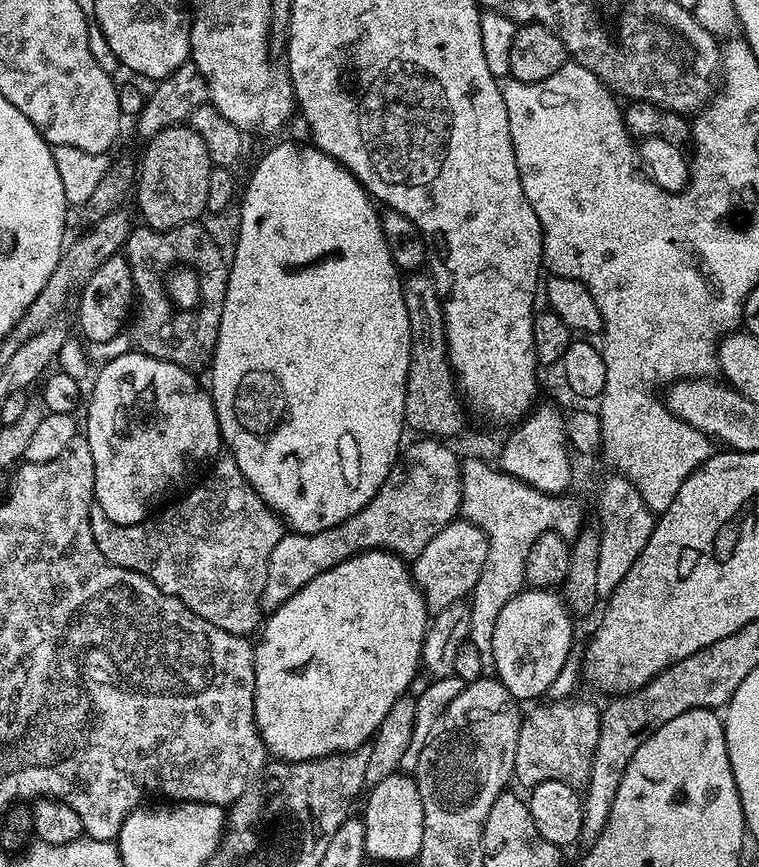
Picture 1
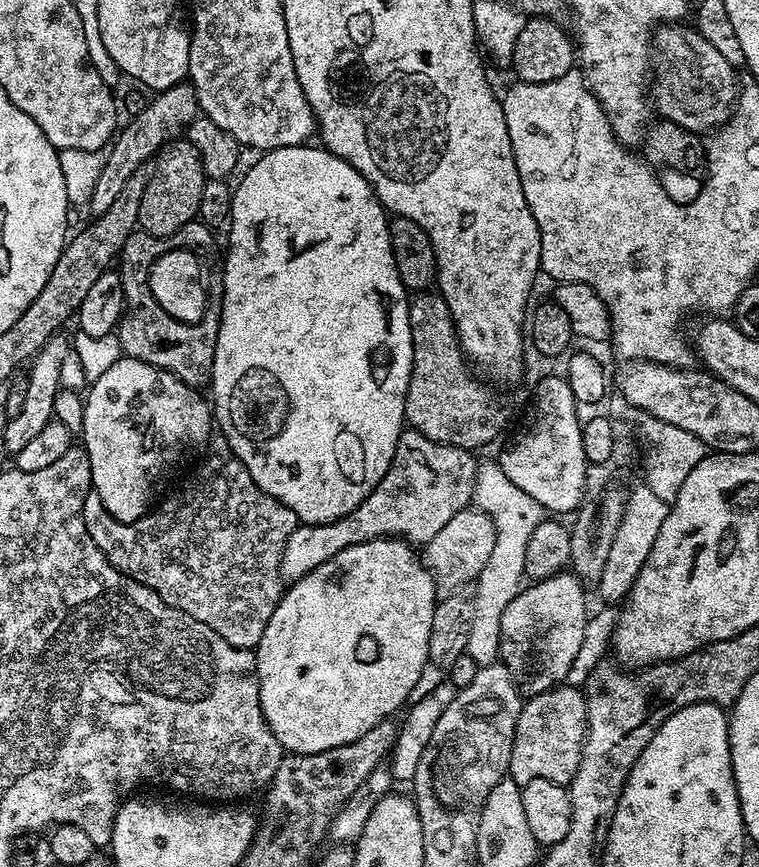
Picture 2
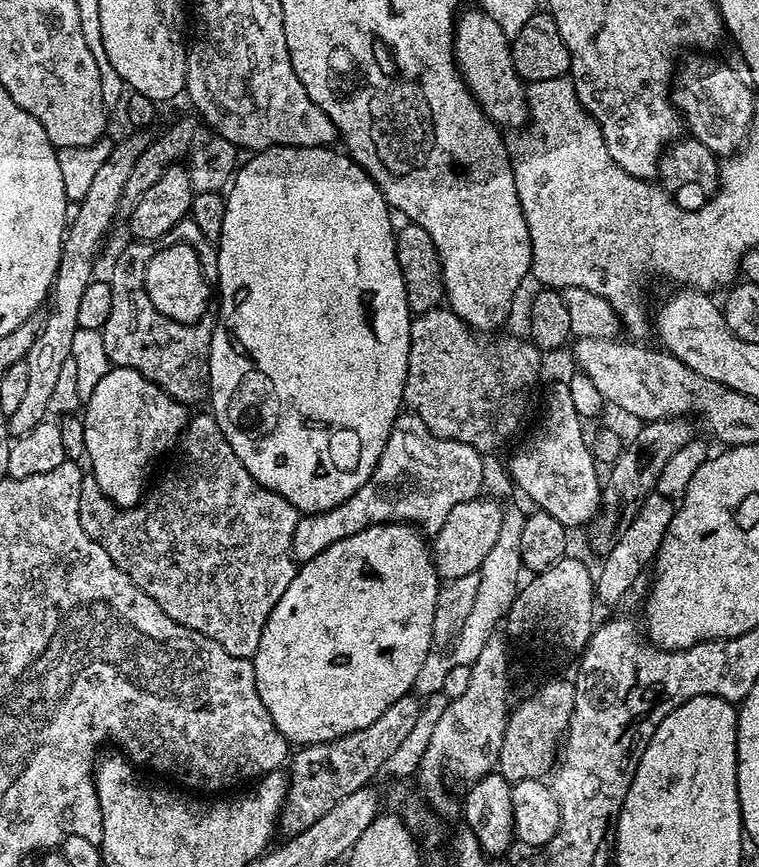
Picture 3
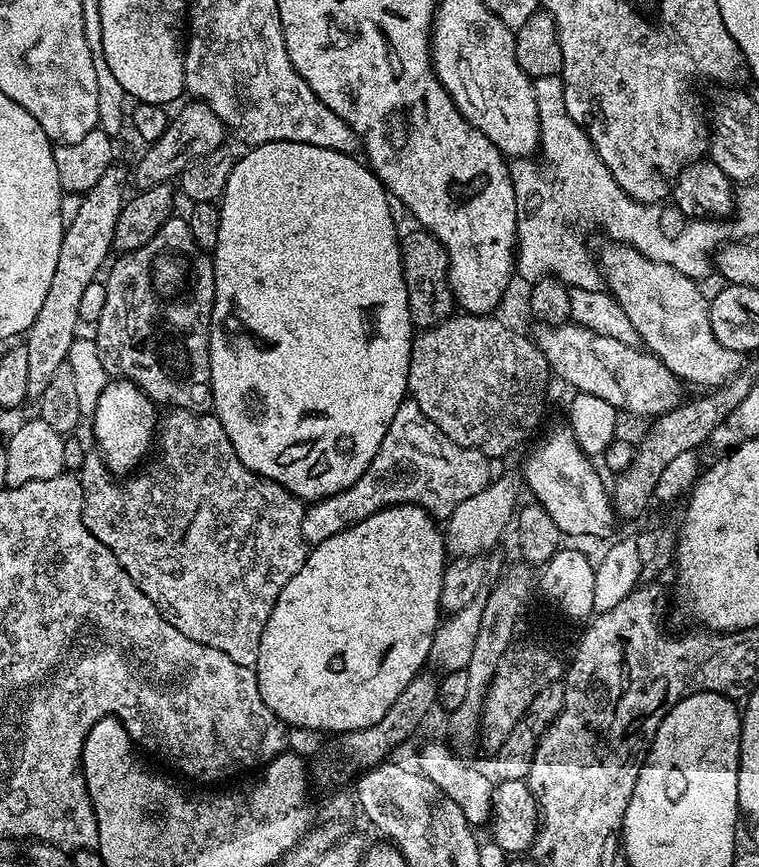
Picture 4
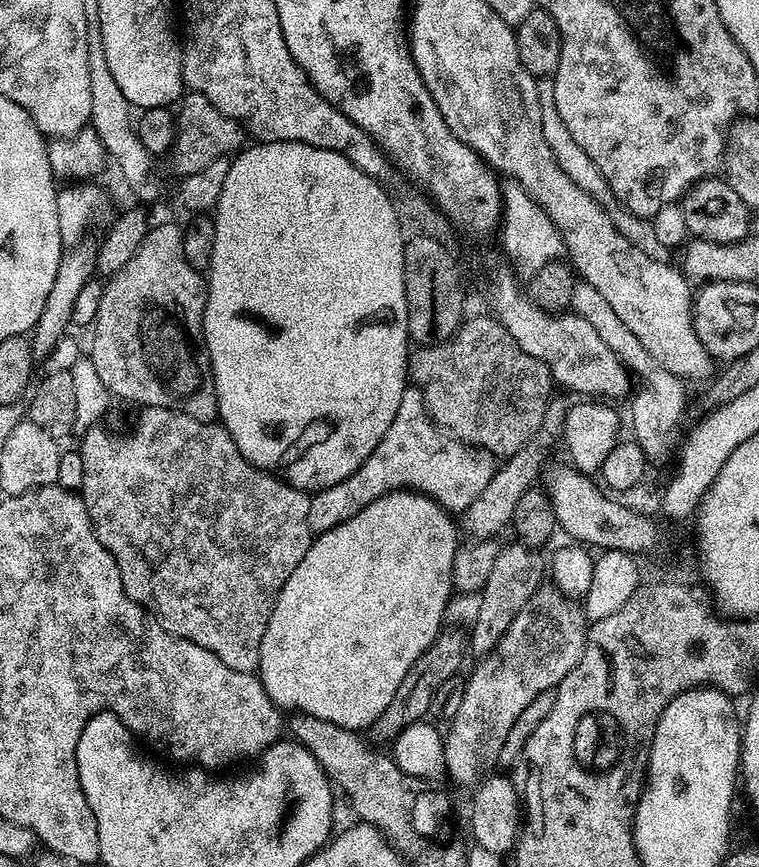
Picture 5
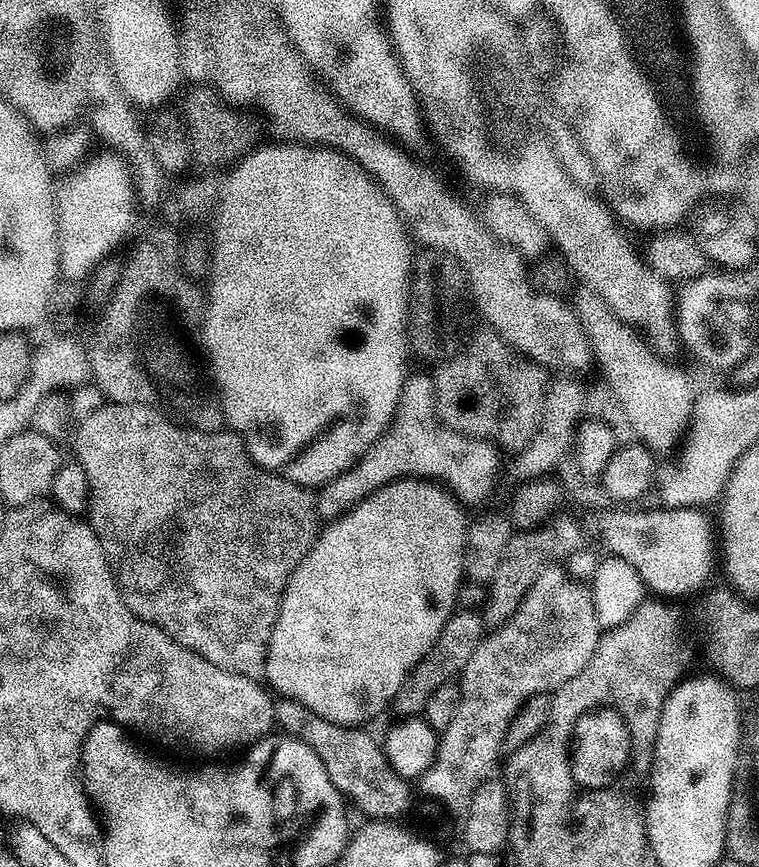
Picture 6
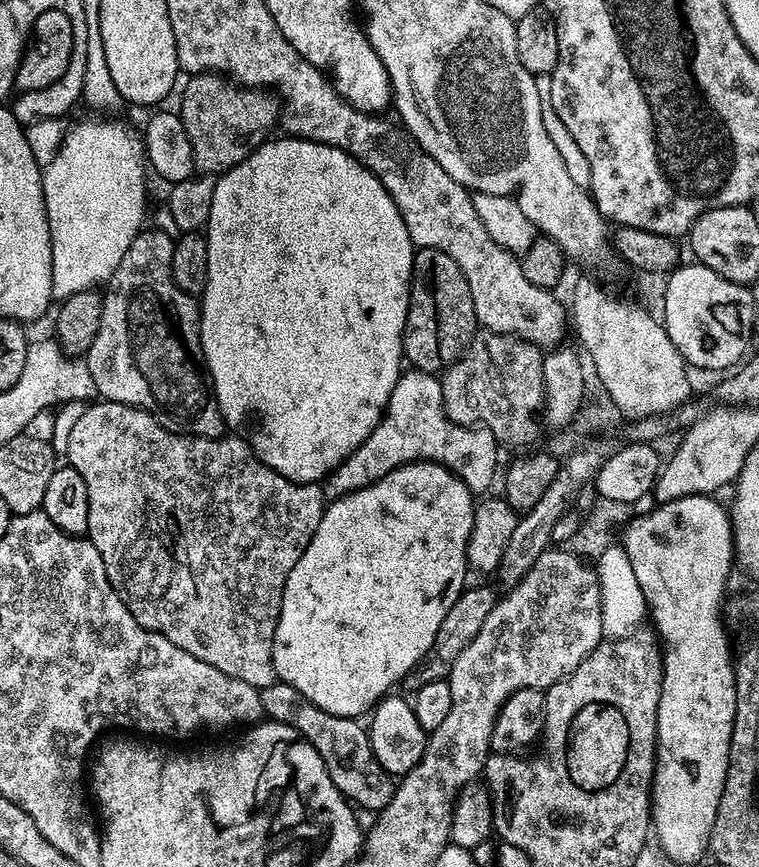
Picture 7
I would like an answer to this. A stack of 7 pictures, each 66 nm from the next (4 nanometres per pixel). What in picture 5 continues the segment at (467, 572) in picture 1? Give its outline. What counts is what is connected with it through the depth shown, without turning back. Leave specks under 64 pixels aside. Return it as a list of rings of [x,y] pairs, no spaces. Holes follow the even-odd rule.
[[[556,398],[549,399],[548,407],[544,410],[544,421],[542,426],[538,426],[536,435],[497,467],[486,490],[482,490],[482,494],[478,494],[478,498],[474,498],[474,502],[470,502],[468,509],[462,513],[462,532],[463,535],[465,532],[465,537],[496,538],[503,528],[507,529],[511,525],[514,510],[518,510],[518,498],[522,498],[522,494],[526,494],[530,488],[537,487],[542,476],[540,463],[543,462],[544,455],[563,437],[568,407],[567,403]]]

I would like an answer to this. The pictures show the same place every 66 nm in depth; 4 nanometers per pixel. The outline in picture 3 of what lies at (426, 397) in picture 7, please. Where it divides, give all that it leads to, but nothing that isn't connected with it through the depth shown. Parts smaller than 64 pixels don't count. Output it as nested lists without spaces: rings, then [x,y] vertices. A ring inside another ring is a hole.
[[[415,414],[397,416],[390,430],[390,438],[386,438],[386,446],[382,450],[382,458],[378,458],[378,466],[370,474],[370,478],[346,502],[334,506],[325,512],[313,512],[301,515],[298,526],[294,526],[294,542],[292,555],[297,561],[303,562],[322,554],[326,546],[334,542],[342,542],[342,538],[350,538],[350,534],[358,534],[375,524],[410,524],[420,529],[421,533],[434,534],[442,530],[450,510],[458,506],[458,502],[470,502],[481,495],[482,462],[484,456],[474,446],[466,446],[457,440],[447,440],[435,436]]]

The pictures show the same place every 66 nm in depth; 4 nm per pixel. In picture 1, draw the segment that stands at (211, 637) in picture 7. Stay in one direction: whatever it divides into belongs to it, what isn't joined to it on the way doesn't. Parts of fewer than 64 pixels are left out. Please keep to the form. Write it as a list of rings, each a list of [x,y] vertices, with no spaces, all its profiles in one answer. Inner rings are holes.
[[[217,459],[195,487],[142,524],[115,524],[94,506],[90,530],[98,550],[111,564],[150,578],[158,590],[178,597],[206,622],[245,638],[261,627],[260,599],[266,590],[270,554],[286,528],[276,511],[246,482],[236,460]]]

